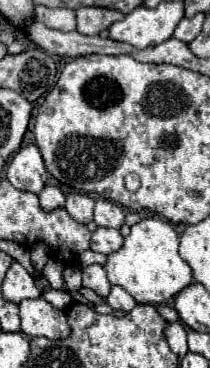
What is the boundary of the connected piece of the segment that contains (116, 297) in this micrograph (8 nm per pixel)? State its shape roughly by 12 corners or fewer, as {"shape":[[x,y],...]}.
{"shape":[[118,285],[106,297],[116,311],[132,311],[134,301]]}

